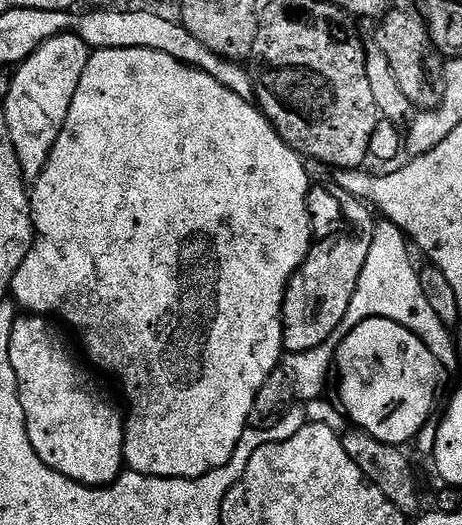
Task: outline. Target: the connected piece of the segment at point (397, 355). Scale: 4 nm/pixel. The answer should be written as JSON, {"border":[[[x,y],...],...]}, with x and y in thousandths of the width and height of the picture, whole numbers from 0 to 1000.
{"border":[[[803,604],[775,615],[727,663],[723,726],[736,731],[736,771],[768,815],[790,817],[827,844],[874,851],[916,821],[944,771],[952,710],[931,661],[844,608]]]}

